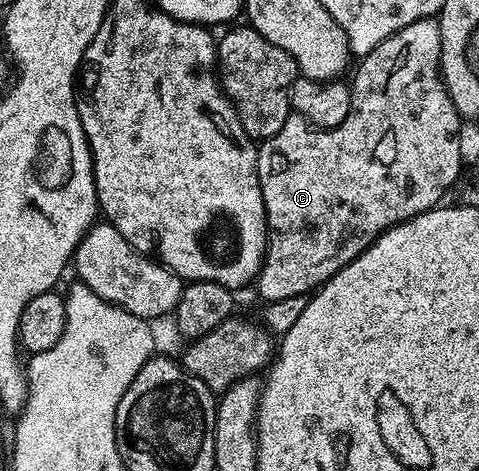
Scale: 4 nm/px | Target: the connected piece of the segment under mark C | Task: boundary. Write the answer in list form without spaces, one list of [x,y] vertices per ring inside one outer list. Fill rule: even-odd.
[[[438,18],[413,21],[413,25],[405,25],[405,29],[401,29],[396,35],[390,35],[388,39],[378,43],[368,55],[362,56],[360,63],[363,64],[355,75],[355,83],[353,82],[353,106],[349,117],[345,117],[341,125],[320,129],[308,123],[303,116],[292,113],[288,115],[285,125],[281,125],[281,129],[277,129],[273,137],[264,139],[258,144],[257,171],[261,197],[267,214],[267,254],[263,268],[257,276],[260,300],[281,301],[285,297],[310,296],[345,265],[349,265],[349,261],[360,255],[379,235],[384,235],[397,223],[404,223],[406,219],[412,219],[431,210],[442,200],[439,198],[458,181],[459,170],[463,167],[463,147],[459,144],[461,116],[447,95],[447,88],[443,85],[443,76],[439,73],[440,53],[441,29]]]

